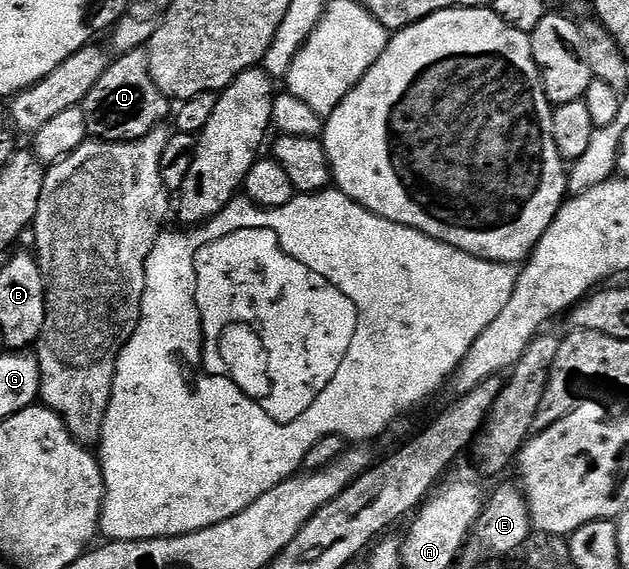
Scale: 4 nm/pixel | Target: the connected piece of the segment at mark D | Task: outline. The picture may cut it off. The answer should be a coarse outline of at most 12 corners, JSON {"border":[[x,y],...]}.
{"border":[[150,51],[118,54],[82,101],[87,135],[137,142],[172,114]]}

